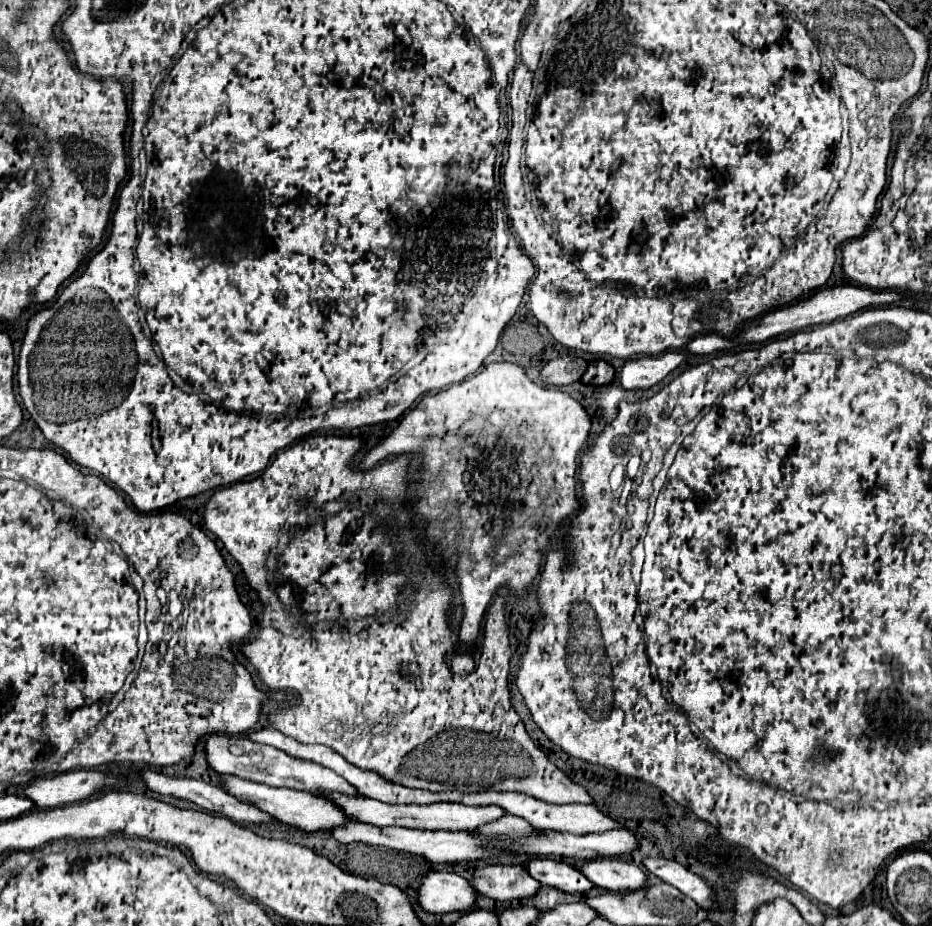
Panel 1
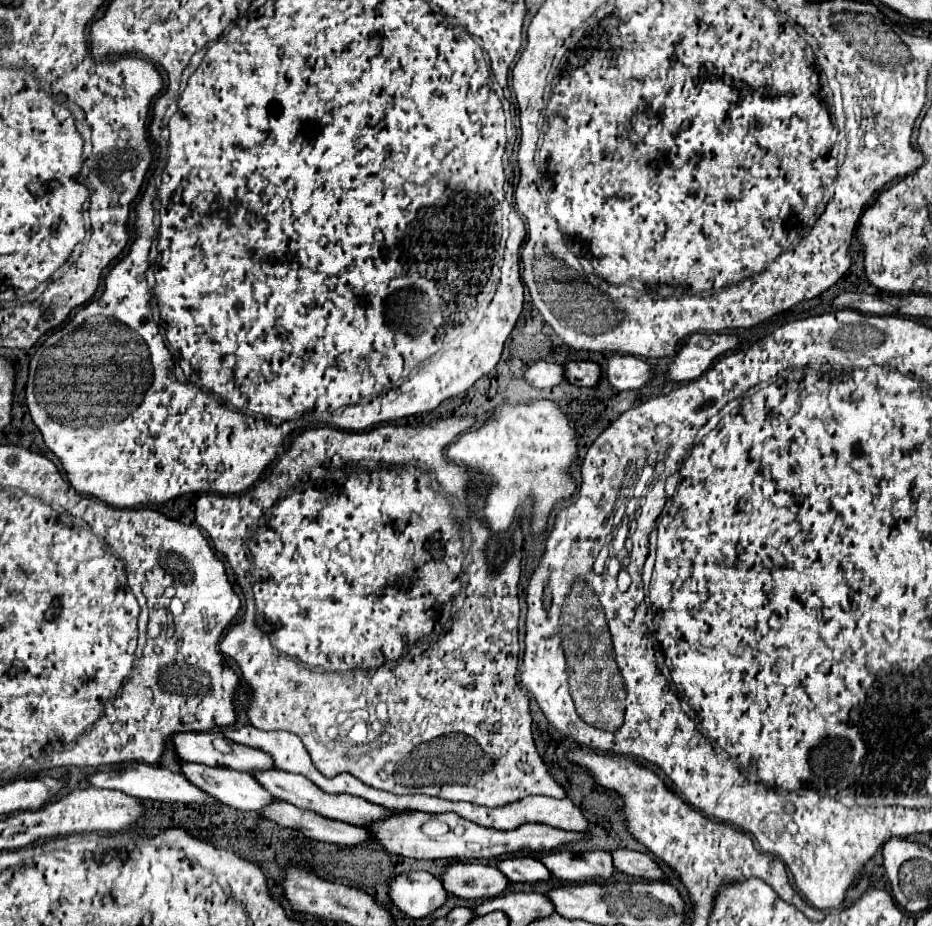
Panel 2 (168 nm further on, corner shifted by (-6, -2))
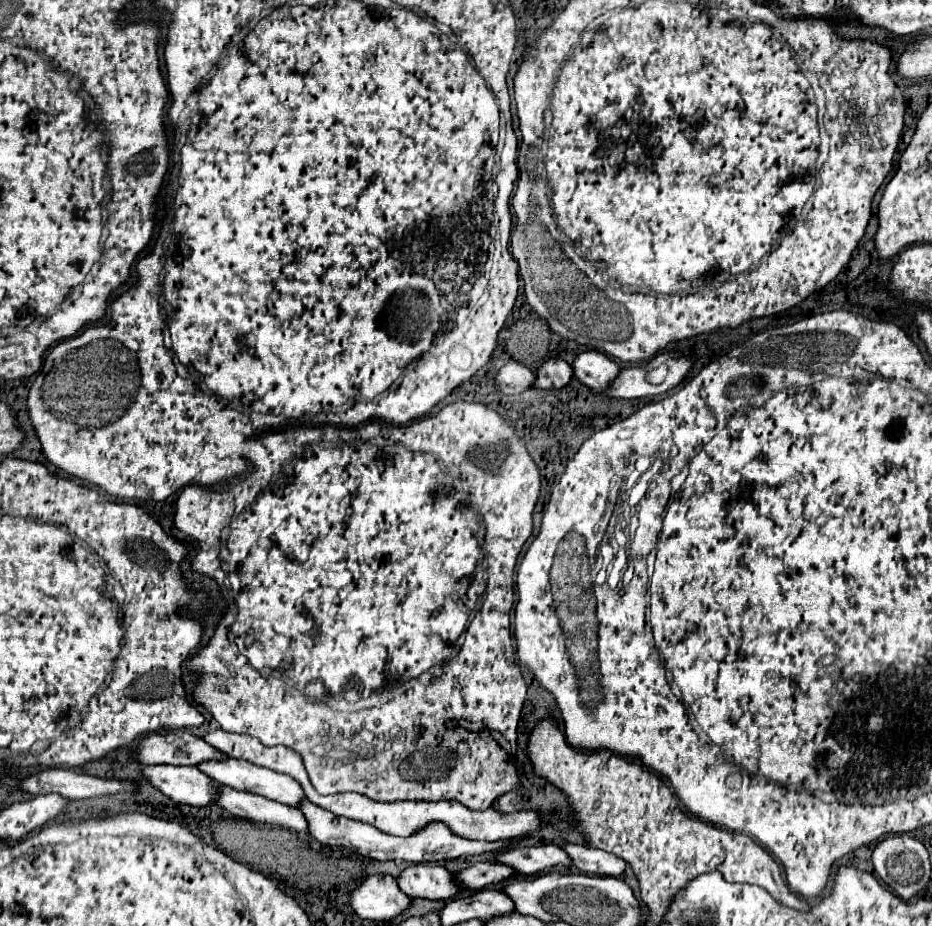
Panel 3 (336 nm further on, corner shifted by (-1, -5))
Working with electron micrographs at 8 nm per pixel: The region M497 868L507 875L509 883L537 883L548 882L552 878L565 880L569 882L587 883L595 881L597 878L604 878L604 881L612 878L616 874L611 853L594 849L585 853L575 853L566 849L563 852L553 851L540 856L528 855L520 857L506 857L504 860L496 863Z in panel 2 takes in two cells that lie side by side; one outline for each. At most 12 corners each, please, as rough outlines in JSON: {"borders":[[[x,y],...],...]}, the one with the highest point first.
{"borders":[[[566,849],[539,856],[556,879],[587,883],[616,874],[611,853]],[[539,856],[496,863],[509,883],[548,882],[555,876]]]}

